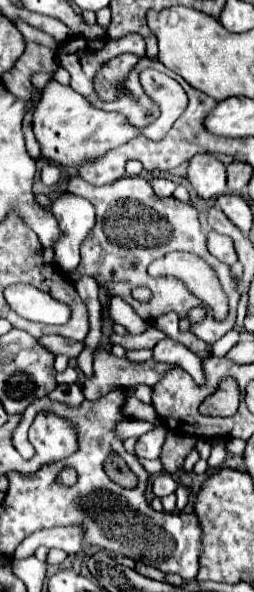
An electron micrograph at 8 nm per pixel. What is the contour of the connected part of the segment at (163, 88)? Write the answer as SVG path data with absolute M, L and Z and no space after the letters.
M143 70L139 80L149 98L161 108L161 116L149 124L143 134L151 140L161 140L187 108L187 94L179 82L157 70Z

